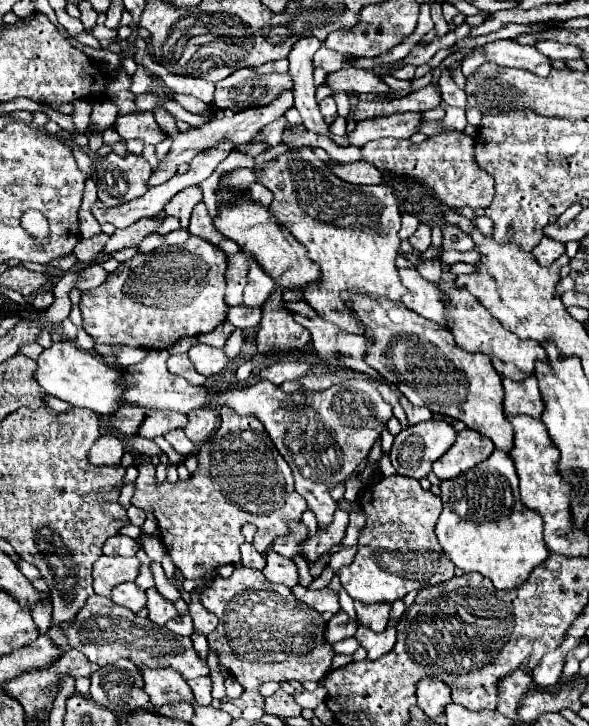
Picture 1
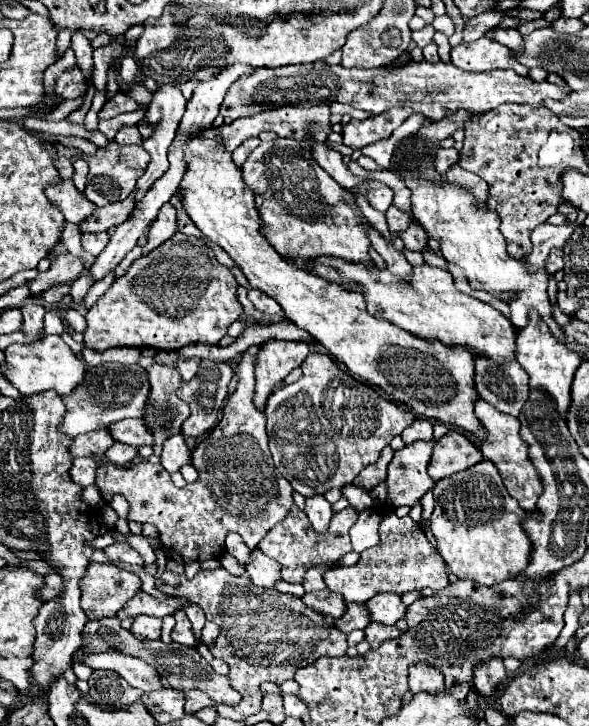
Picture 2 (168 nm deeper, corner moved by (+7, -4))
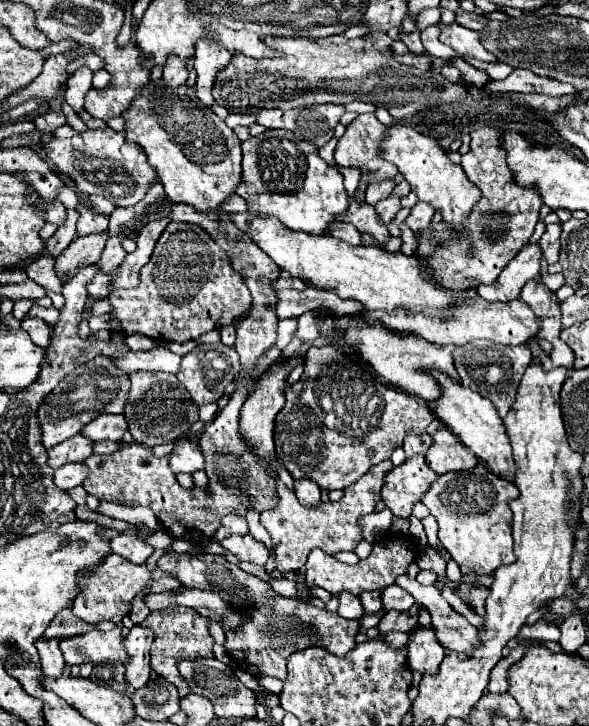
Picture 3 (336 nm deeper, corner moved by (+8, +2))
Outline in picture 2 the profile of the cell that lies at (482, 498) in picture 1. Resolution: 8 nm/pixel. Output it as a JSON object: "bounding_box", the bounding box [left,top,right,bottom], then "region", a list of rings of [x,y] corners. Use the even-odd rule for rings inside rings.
{"bounding_box":[429,460,531,586],"region":[[[481,460],[473,468],[457,472],[435,482],[435,510],[429,518],[431,532],[437,540],[437,550],[457,578],[469,578],[477,584],[493,586],[529,564],[531,540],[523,530],[525,510],[505,490],[497,466],[491,460]]]}

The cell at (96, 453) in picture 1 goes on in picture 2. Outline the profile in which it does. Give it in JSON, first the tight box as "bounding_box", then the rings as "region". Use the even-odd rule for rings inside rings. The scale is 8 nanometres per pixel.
{"bounding_box":[69,456,99,486],"region":[[[81,456],[81,458],[75,458],[69,474],[71,474],[73,482],[77,482],[81,486],[89,486],[95,482],[97,466],[99,466],[99,462],[95,456]]]}

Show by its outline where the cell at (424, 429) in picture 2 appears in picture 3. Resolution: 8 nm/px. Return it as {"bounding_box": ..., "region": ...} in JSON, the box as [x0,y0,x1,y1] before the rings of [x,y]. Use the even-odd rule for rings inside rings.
{"bounding_box":[402,434,432,458],"region":[[[408,434],[402,448],[404,448],[404,452],[406,452],[406,458],[414,458],[416,454],[426,454],[426,450],[430,448],[430,444],[432,444],[430,434],[422,434],[422,436]]]}

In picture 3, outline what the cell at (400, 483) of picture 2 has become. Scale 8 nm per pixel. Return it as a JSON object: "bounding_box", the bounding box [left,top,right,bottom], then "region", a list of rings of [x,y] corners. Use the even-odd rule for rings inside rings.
{"bounding_box":[382,456,438,518],"region":[[[424,456],[410,458],[386,474],[382,486],[382,502],[394,516],[408,518],[412,506],[424,496],[436,476],[438,474],[430,470]]]}

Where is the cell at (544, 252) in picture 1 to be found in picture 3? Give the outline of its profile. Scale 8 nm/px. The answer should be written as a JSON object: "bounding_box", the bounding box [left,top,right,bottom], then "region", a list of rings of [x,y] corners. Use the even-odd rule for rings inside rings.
{"bounding_box":[540,223,562,264],"region":[[[560,223],[548,224],[546,232],[540,238],[540,248],[542,248],[542,254],[548,260],[548,264],[556,264],[558,262],[558,252],[560,252],[561,248],[561,232],[562,225]]]}

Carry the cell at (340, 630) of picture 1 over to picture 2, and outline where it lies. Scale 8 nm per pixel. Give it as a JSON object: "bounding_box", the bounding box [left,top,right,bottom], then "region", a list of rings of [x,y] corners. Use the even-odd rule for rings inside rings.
{"bounding_box":[335,604,369,634],"region":[[[347,604],[345,614],[335,620],[335,628],[349,634],[353,630],[365,630],[369,622],[369,612],[363,604]]]}

